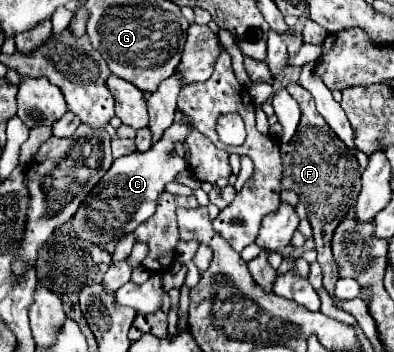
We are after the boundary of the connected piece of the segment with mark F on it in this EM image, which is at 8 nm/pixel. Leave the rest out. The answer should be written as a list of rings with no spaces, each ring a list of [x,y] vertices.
[[[288,84],[286,90],[290,92],[292,98],[296,98],[302,110],[302,120],[300,120],[300,126],[292,142],[282,144],[282,162],[284,162],[284,182],[282,182],[284,186],[282,188],[296,192],[300,198],[300,204],[306,206],[308,220],[314,230],[318,262],[324,274],[324,288],[332,294],[334,284],[338,280],[338,266],[332,258],[332,248],[330,248],[332,234],[358,198],[358,192],[362,188],[360,168],[358,168],[354,152],[350,152],[350,148],[346,148],[346,144],[342,144],[342,140],[338,140],[338,136],[330,132],[330,126],[326,126],[326,122],[314,108],[310,92],[294,94],[294,84]]]

